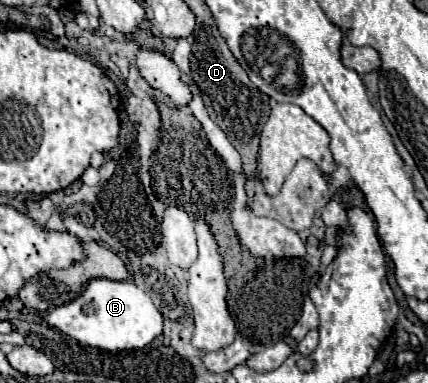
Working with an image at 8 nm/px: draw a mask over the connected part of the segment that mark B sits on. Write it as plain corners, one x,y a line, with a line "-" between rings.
92,279
82,295
62,307
48,313
48,323
64,335
76,339
80,345
90,345
104,351
130,351
146,347
154,337
162,333
162,315
154,307
152,299
128,281

